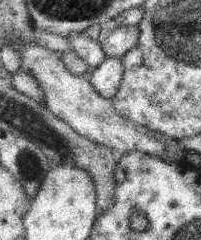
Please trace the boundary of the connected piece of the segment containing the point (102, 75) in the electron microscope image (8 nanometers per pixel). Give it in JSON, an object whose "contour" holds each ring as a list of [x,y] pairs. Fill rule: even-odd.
{"contour":[[[107,56],[100,67],[91,70],[91,82],[104,97],[113,98],[124,79],[124,62],[120,57]]]}

